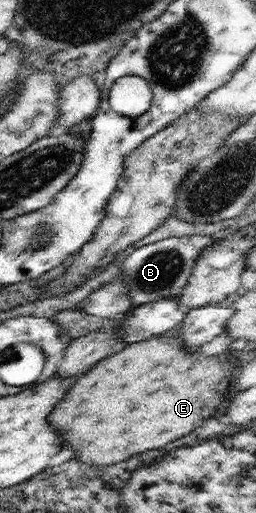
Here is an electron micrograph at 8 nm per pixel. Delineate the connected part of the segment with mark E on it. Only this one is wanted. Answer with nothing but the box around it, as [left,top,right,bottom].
[48,327,237,465]

